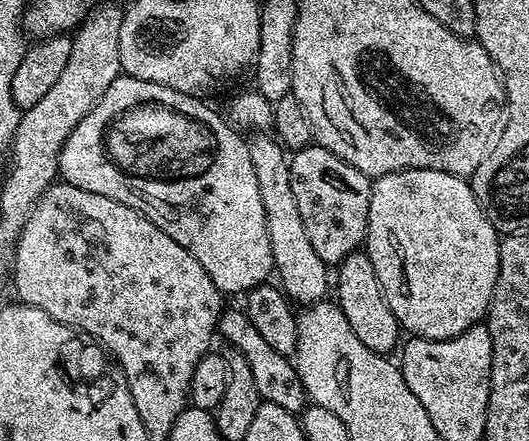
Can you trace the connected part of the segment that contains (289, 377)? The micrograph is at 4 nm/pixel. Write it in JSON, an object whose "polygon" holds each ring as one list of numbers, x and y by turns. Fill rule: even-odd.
{"polygon":[[237,307,231,309,230,312,229,309,222,311,217,323,217,330,220,339,225,339,224,343,228,347,239,350,243,354,243,358,247,358,247,366,251,366,251,374,255,377,255,386,264,403,283,406,283,410,294,414,300,413,306,407,305,388,301,384,292,359,279,354,279,350,275,350,261,337,259,330,255,330,255,326,251,326,244,310]]}

